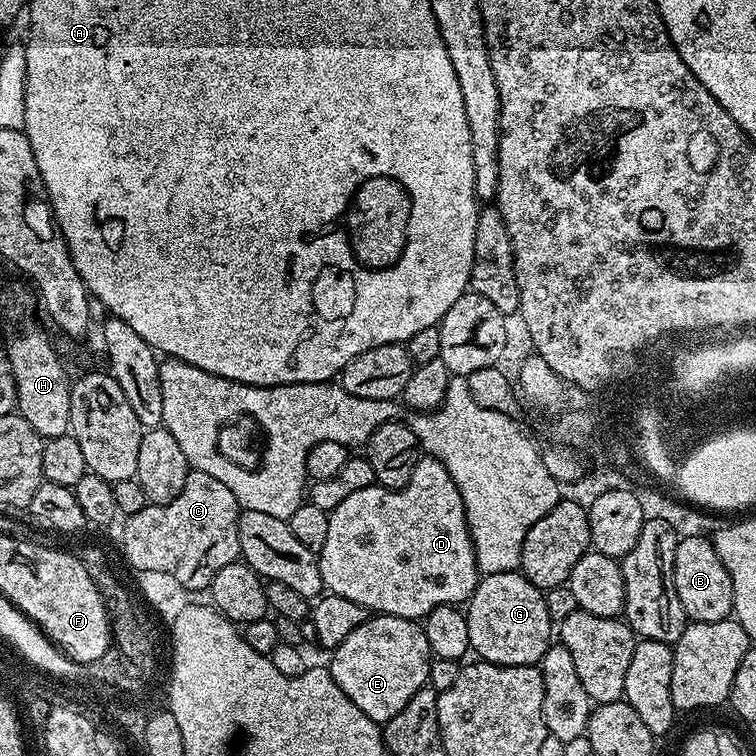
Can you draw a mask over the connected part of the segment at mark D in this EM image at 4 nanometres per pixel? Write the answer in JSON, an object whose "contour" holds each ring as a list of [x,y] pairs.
{"contour":[[[425,455],[416,463],[414,474],[410,474],[410,482],[406,486],[397,489],[373,486],[350,494],[350,498],[345,498],[333,512],[328,513],[328,521],[330,526],[326,533],[326,542],[318,554],[325,589],[331,595],[350,598],[350,602],[358,602],[358,606],[368,609],[369,613],[397,616],[398,618],[420,622],[430,614],[430,610],[434,610],[434,606],[442,606],[443,604],[463,605],[472,597],[476,583],[480,581],[482,573],[476,564],[476,551],[472,545],[472,535],[468,533],[468,519],[462,502],[462,494],[458,492],[458,486],[454,486],[454,478],[450,478],[446,466],[442,466],[442,462],[433,456]]]}

